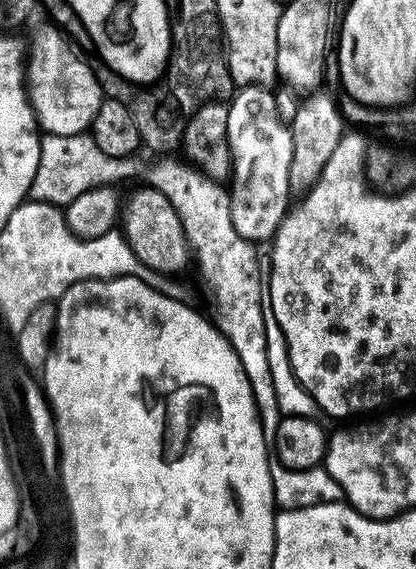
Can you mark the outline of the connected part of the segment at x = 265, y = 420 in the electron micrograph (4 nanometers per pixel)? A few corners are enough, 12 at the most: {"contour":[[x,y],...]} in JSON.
{"contour":[[46,134],[29,199],[65,206],[143,176],[172,202],[267,438],[264,268],[228,192],[185,159],[112,158]]}

